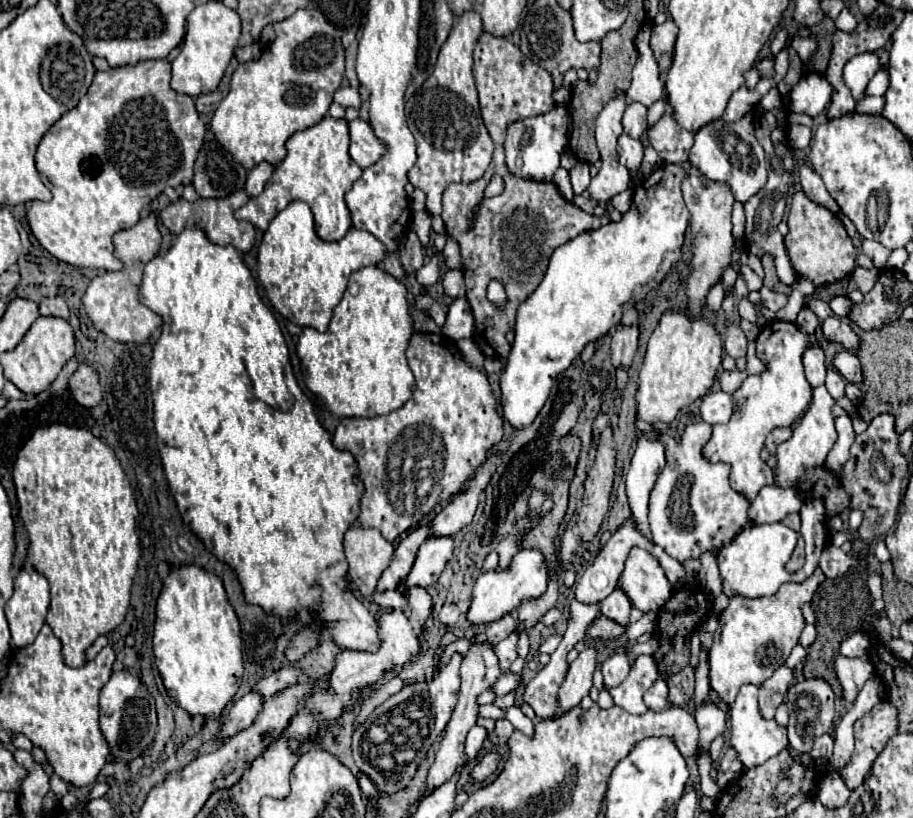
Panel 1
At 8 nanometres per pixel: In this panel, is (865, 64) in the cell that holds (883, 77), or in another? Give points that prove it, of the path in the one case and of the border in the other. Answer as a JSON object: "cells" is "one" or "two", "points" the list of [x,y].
{"cells":"two","points":[[866,96],[867,86],[869,85],[871,78],[873,78],[873,76],[875,76],[875,74],[881,69]]}

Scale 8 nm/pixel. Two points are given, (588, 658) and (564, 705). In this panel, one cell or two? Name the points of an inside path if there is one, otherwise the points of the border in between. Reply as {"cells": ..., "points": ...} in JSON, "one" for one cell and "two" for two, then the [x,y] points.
{"cells":"one","points":[[569,696]]}

